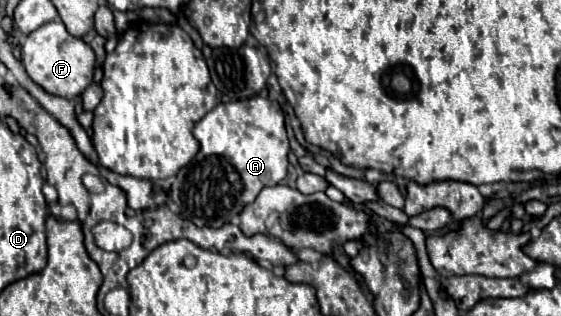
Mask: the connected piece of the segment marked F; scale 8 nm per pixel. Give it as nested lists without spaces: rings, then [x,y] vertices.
[[[50,21],[30,33],[22,43],[22,63],[30,79],[46,93],[64,99],[78,99],[92,83],[96,57],[92,47],[86,45],[82,39],[72,37],[62,21]]]

